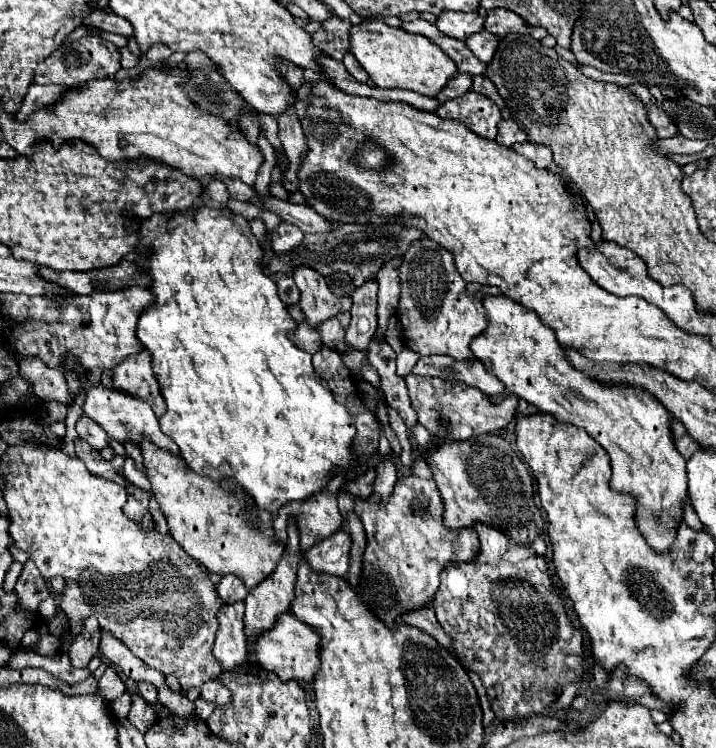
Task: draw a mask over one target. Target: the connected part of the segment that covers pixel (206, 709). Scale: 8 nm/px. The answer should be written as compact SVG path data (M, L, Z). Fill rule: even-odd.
M199 697L194 703L195 714L198 717L201 717L203 721L206 721L216 708L215 705L213 705L212 703L207 703L207 701L203 701L201 697Z

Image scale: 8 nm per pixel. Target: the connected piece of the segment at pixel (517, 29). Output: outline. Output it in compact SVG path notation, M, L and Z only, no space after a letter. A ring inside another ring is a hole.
M491 9L485 19L485 29L495 35L529 33L535 39L543 39L549 35L545 27L527 27L527 23L519 15L515 15L513 11L507 11L507 9Z

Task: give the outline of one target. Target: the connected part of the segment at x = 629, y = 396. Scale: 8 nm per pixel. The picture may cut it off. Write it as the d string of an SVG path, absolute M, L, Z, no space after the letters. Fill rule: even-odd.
M503 295L489 297L489 299L485 299L483 305L487 309L489 325L481 335L477 335L477 339L473 339L471 351L485 365L485 369L489 373L497 375L505 383L507 391L512 393L507 393L505 389L503 396L490 398L491 401L499 404L505 397L513 396L515 393L521 399L537 405L543 413L551 413L557 419L561 419L563 423L571 423L575 427L585 429L607 451L607 455L611 459L611 471L613 471L611 487L615 491L625 491L625 493L631 493L637 497L637 527L639 527L639 531L643 531L643 535L647 537L647 543L657 553L665 553L669 549L669 545L673 545L675 529L683 521L681 507L687 497L687 477L685 477L687 463L685 463L685 459L681 459L681 455L677 455L677 449L673 447L673 439L669 435L669 413L665 411L665 407L661 407L661 403L657 403L657 399L641 387L631 387L629 383L611 383L611 381L601 383L597 377L593 379L591 375L573 369L565 351L561 349L559 341L555 339L553 329L543 325L535 311L525 309L519 303L515 303Z

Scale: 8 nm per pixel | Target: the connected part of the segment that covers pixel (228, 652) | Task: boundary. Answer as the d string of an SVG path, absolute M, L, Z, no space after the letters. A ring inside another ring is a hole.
M243 603L235 605L223 605L217 613L219 629L215 636L213 655L217 661L225 667L225 671L231 671L245 663L245 635L243 635Z

